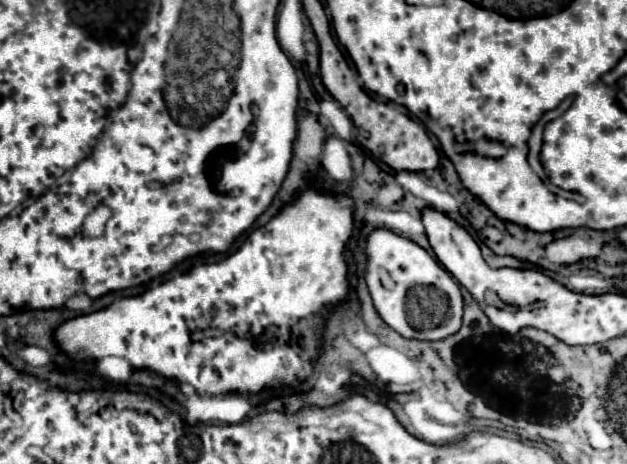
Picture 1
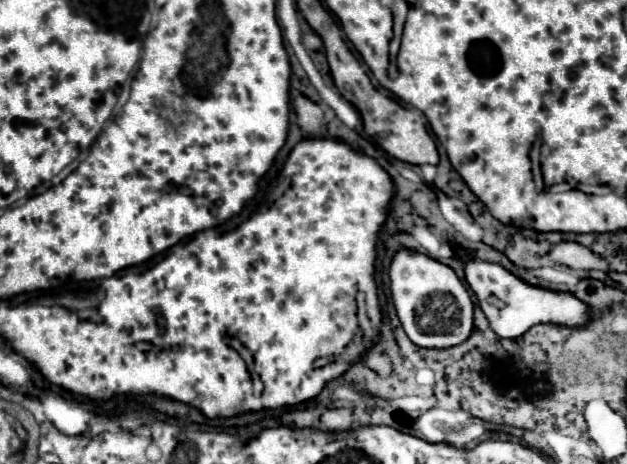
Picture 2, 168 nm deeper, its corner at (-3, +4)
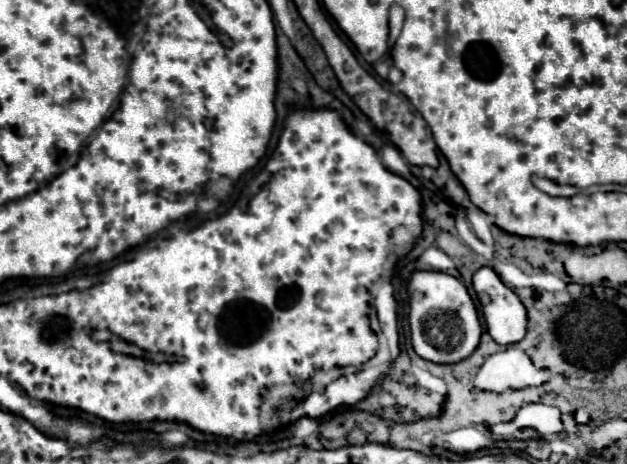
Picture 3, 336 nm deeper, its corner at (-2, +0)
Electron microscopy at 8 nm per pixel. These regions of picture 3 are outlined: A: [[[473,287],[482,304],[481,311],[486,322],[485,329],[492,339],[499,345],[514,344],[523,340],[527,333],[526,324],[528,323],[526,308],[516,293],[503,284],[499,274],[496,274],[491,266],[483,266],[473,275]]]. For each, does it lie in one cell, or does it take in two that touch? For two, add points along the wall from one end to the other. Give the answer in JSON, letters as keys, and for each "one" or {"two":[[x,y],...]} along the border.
{"A":"one"}

